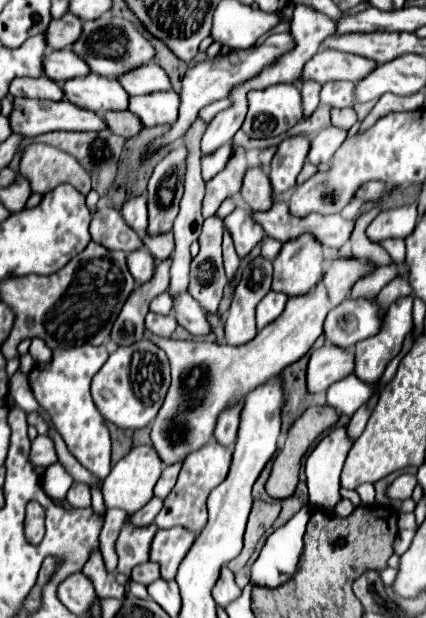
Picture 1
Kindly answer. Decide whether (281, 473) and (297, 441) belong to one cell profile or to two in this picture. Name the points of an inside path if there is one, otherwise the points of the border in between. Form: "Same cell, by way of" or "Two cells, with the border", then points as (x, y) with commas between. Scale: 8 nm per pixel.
Same cell, by way of (293, 457)

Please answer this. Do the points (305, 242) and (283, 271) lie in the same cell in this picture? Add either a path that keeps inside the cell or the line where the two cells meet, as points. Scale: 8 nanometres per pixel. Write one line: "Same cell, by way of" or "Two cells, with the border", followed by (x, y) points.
Same cell, by way of (286, 255)

